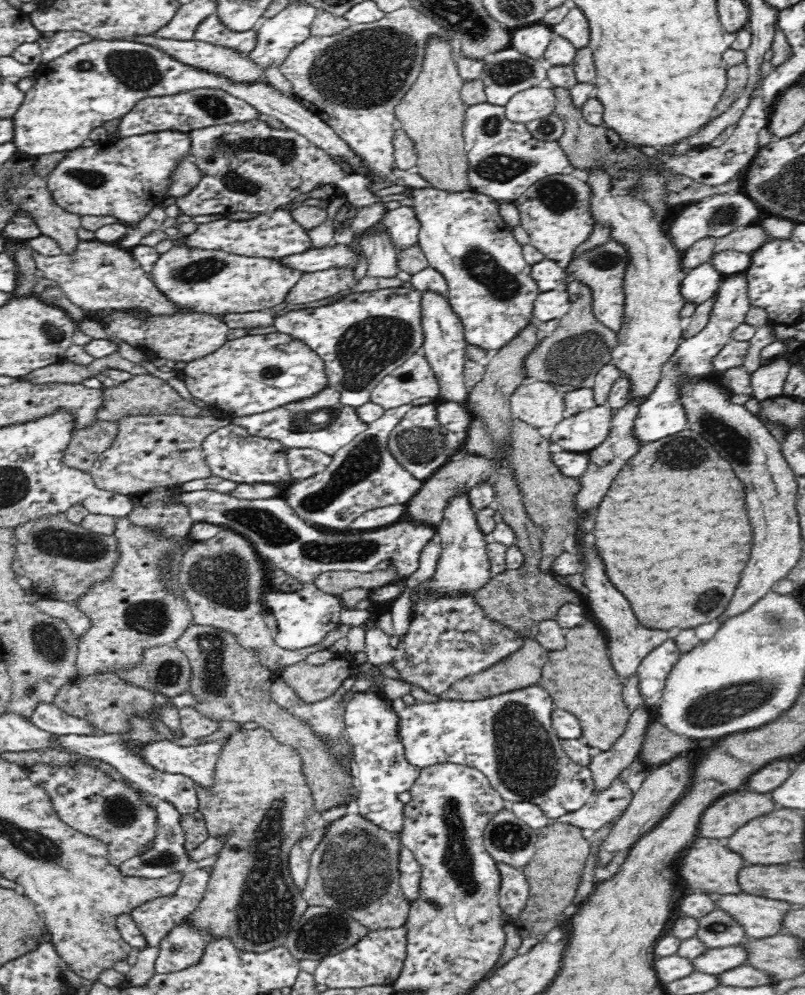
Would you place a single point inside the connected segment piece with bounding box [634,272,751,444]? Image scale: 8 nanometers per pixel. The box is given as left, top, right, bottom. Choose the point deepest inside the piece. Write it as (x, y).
(662, 414)

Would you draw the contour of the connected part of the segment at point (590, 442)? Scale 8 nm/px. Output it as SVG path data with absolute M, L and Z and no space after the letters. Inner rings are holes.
M596 406L563 418L555 426L551 440L566 452L588 453L606 440L615 412L618 410Z

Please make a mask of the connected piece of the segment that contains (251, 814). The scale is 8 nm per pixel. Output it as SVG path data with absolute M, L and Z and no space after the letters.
M240 728L223 744L215 764L212 788L197 786L197 791L198 809L205 817L210 837L227 838L227 842L211 868L204 898L187 920L196 930L204 930L206 936L233 940L238 951L264 953L285 946L291 927L309 907L287 864L292 847L302 838L306 820L316 812L310 787L302 772L302 757L294 747L276 741L265 728Z

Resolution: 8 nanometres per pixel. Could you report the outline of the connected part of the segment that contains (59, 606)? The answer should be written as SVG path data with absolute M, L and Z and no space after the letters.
M42 598L32 603L35 604L36 608L42 611L42 613L54 618L54 622L66 621L72 634L74 634L78 640L88 632L88 628L92 625L90 624L88 616L74 603Z

